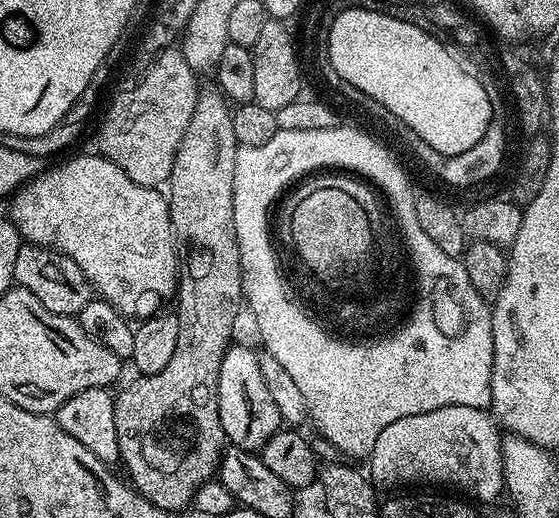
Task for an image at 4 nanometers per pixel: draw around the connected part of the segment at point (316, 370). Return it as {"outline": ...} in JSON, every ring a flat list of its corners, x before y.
{"outline":[[425,297,425,301,421,301,421,305,417,305,417,317,413,317,413,321,409,325,409,329,405,329,402,333,397,333,397,337,393,337,393,341,381,341,381,345,372,345,363,349,350,349,347,355,333,355,337,357,325,357,318,355,313,361,285,361,284,369,287,375,291,375,291,379,295,379,299,391,303,391,303,399,309,408,308,416,317,420,317,425,321,428,321,433,338,449,341,453,350,453,353,457,368,458,369,452,373,449,375,439,379,435,379,431,383,431,383,427,387,427,387,423,395,423,395,419,403,419,407,415,419,415,427,411,435,411,439,407,447,407,448,405,466,405,467,407,475,407,476,409,488,410,492,406,491,399,491,375,493,374,493,332,491,331,491,323,481,325,481,321,477,321,477,325,473,325,473,329,469,329,469,337,461,337,461,341,445,341,445,337,441,337,441,333,437,333,437,329,433,329,433,313,429,313,429,309,433,309,433,297]]}

